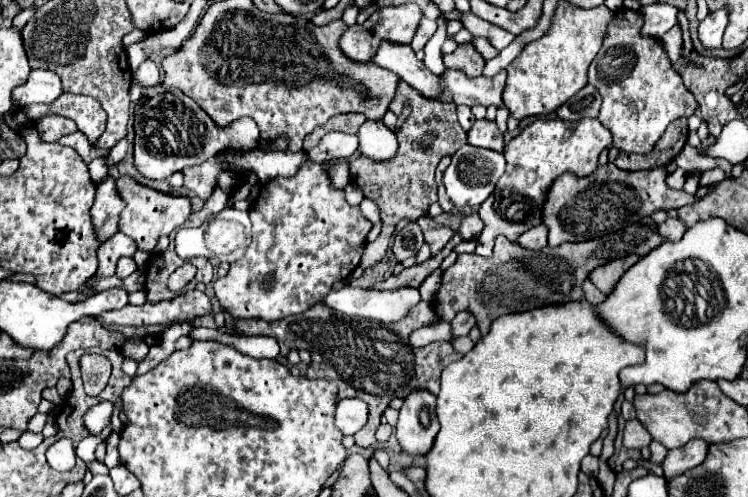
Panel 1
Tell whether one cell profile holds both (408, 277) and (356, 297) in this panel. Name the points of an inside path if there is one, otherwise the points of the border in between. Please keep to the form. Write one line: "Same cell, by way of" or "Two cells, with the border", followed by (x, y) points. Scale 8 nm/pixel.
Two cells, with the border (373, 287), (374, 289), (379, 290), (394, 290), (397, 288), (404, 287), (418, 288)

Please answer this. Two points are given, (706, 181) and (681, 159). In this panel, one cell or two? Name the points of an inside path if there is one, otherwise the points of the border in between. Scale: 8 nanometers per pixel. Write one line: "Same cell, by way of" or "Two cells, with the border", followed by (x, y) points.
Two cells, with the border (703, 172), (706, 172), (707, 170), (713, 170), (713, 168), (718, 168), (725, 172), (727, 179)

